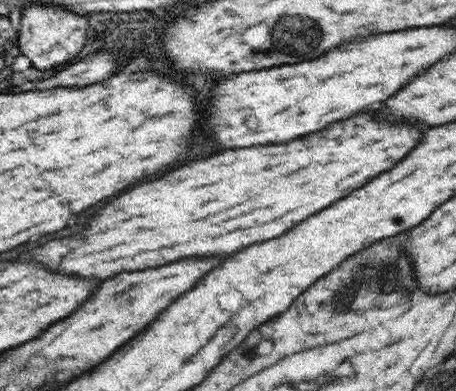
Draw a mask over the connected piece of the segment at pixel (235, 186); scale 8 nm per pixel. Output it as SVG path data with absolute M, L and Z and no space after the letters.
M361 112L287 144L225 150L217 156L195 160L171 170L159 180L127 190L93 216L83 238L51 240L45 246L35 248L31 258L45 264L53 272L105 280L117 272L145 270L145 266L153 268L189 256L207 258L217 254L233 254L249 244L285 234L285 230L291 230L301 220L341 200L343 196L351 194L351 190L365 186L377 178L377 174L401 162L407 152L419 144L421 136L423 132L419 130L419 124L387 124L379 122L371 112Z

